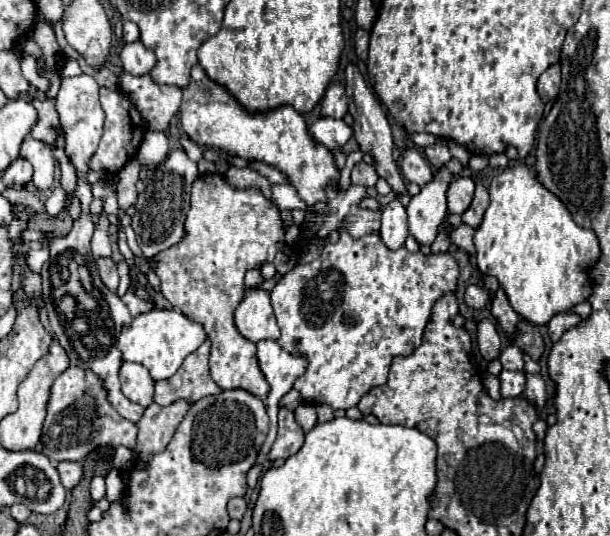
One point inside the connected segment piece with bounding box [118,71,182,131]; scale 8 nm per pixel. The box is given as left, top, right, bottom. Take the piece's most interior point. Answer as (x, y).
(158, 104)

